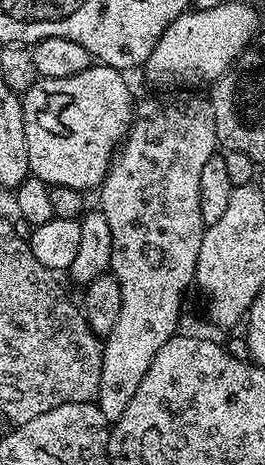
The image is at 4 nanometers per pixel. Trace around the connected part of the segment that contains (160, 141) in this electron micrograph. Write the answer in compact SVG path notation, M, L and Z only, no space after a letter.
M209 95L202 96L154 96L151 100L137 101L134 110L134 121L130 123L130 129L126 131L126 139L122 141L111 164L108 174L103 178L100 185L102 192L102 204L100 211L104 218L108 218L108 226L112 229L112 258L110 259L110 272L120 282L120 318L116 318L116 326L104 338L102 345L102 369L100 370L100 390L96 401L100 414L104 414L107 422L113 422L128 410L132 403L132 398L136 394L136 386L144 379L144 374L148 374L148 366L152 366L152 358L156 358L156 350L164 346L179 331L178 315L182 312L182 299L186 296L186 287L195 283L196 262L200 258L200 242L204 225L200 218L200 174L204 170L204 162L208 158L216 155L219 147L216 138L216 114L212 114L212 102Z

